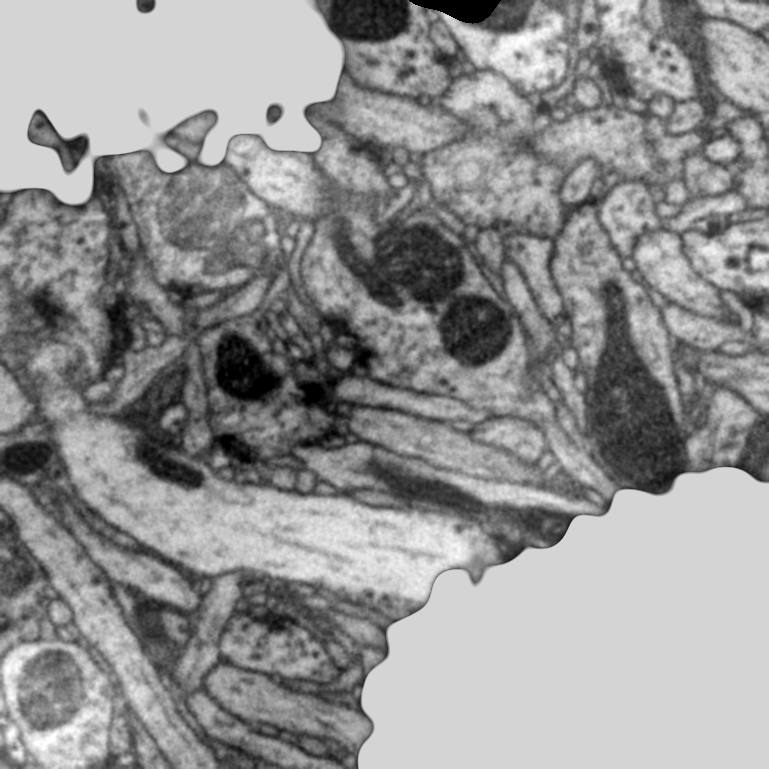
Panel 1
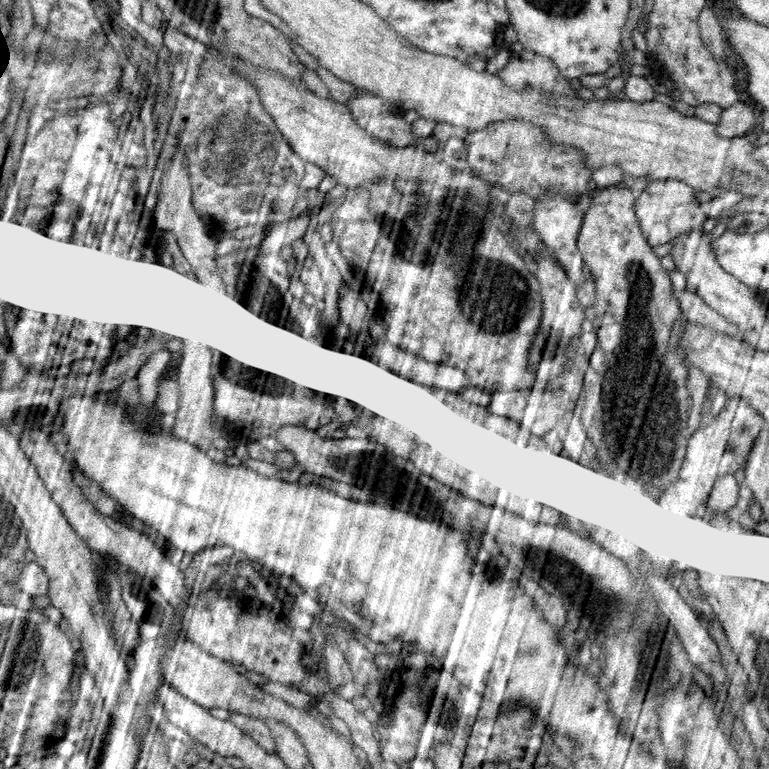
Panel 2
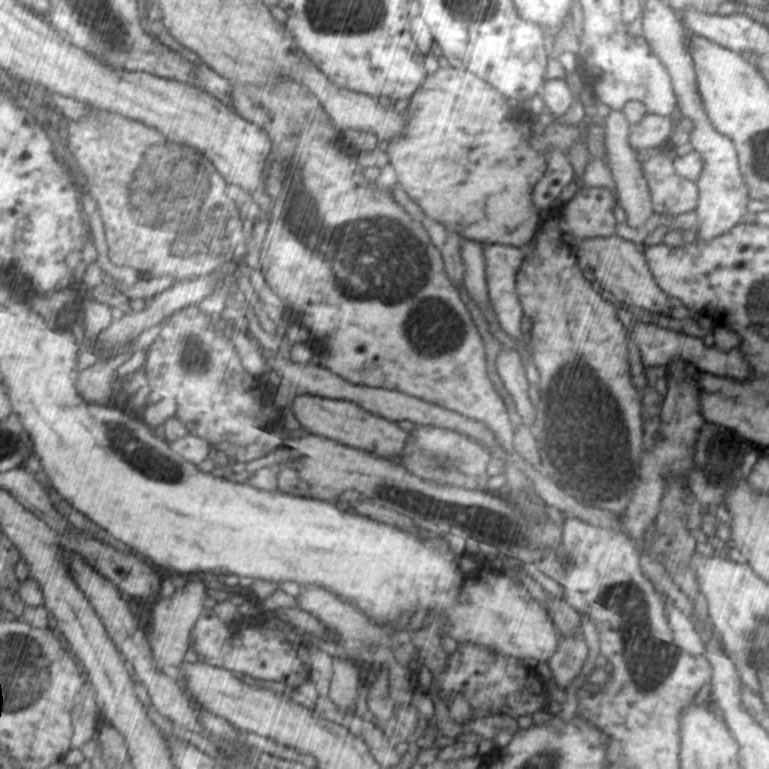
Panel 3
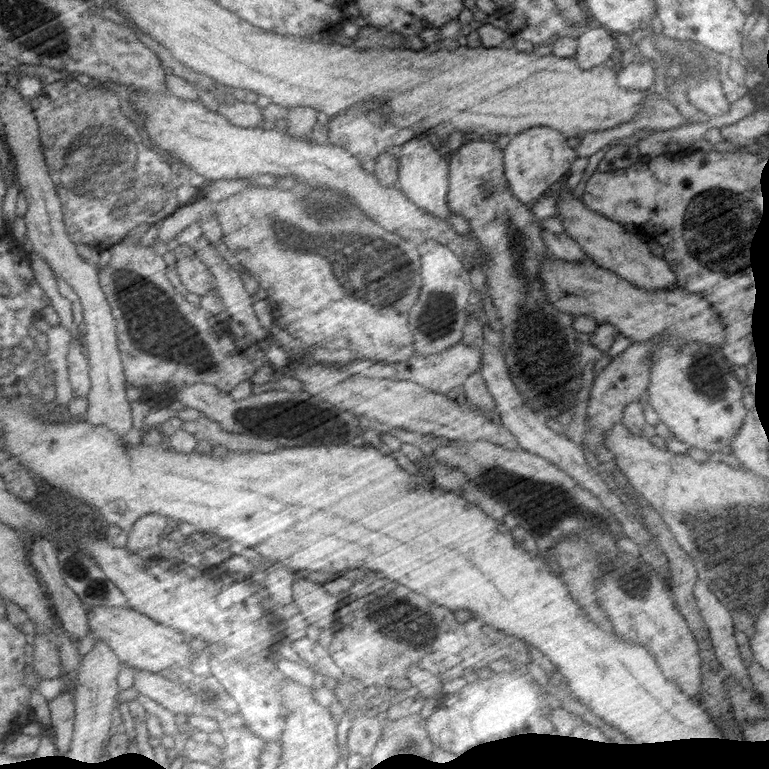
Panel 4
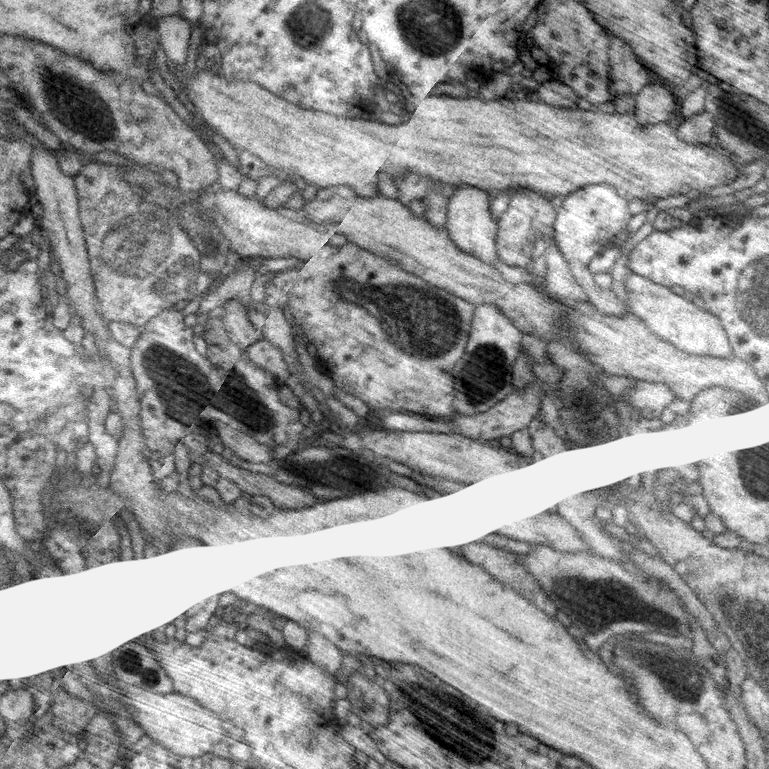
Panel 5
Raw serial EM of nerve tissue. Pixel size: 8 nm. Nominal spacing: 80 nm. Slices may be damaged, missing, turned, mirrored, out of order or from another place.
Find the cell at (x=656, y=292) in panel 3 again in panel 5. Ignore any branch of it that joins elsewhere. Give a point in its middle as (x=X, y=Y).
(x=670, y=316)

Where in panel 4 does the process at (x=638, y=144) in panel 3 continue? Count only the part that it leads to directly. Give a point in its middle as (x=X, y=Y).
(x=595, y=45)

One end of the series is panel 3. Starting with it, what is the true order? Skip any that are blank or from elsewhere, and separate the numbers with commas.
3, 1, 2, 4, 5

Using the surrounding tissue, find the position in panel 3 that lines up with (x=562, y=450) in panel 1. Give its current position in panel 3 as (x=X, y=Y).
(x=513, y=454)

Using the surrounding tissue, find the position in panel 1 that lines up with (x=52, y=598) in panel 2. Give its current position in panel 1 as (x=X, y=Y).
(x=80, y=632)

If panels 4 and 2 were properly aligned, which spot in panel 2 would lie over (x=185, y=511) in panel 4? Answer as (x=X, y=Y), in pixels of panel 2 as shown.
(x=255, y=543)

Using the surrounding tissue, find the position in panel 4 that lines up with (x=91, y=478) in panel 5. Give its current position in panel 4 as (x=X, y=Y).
(x=72, y=429)

